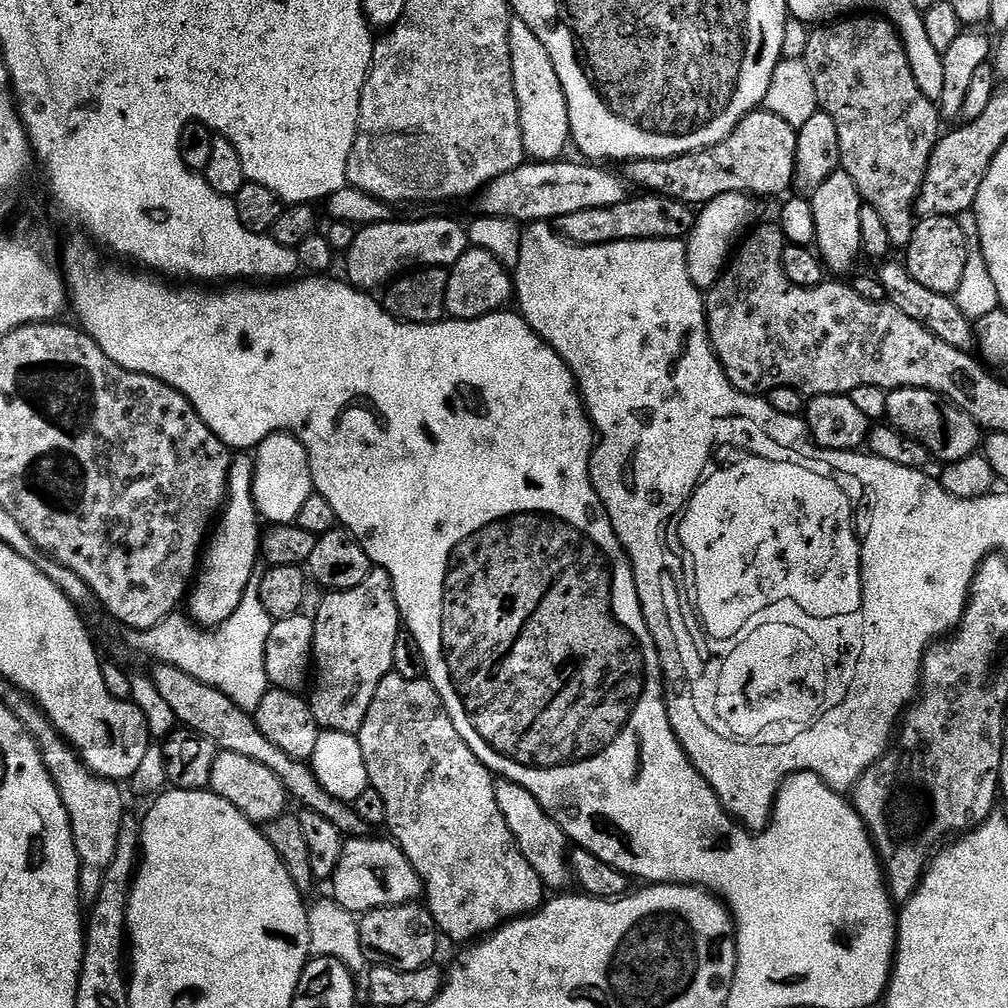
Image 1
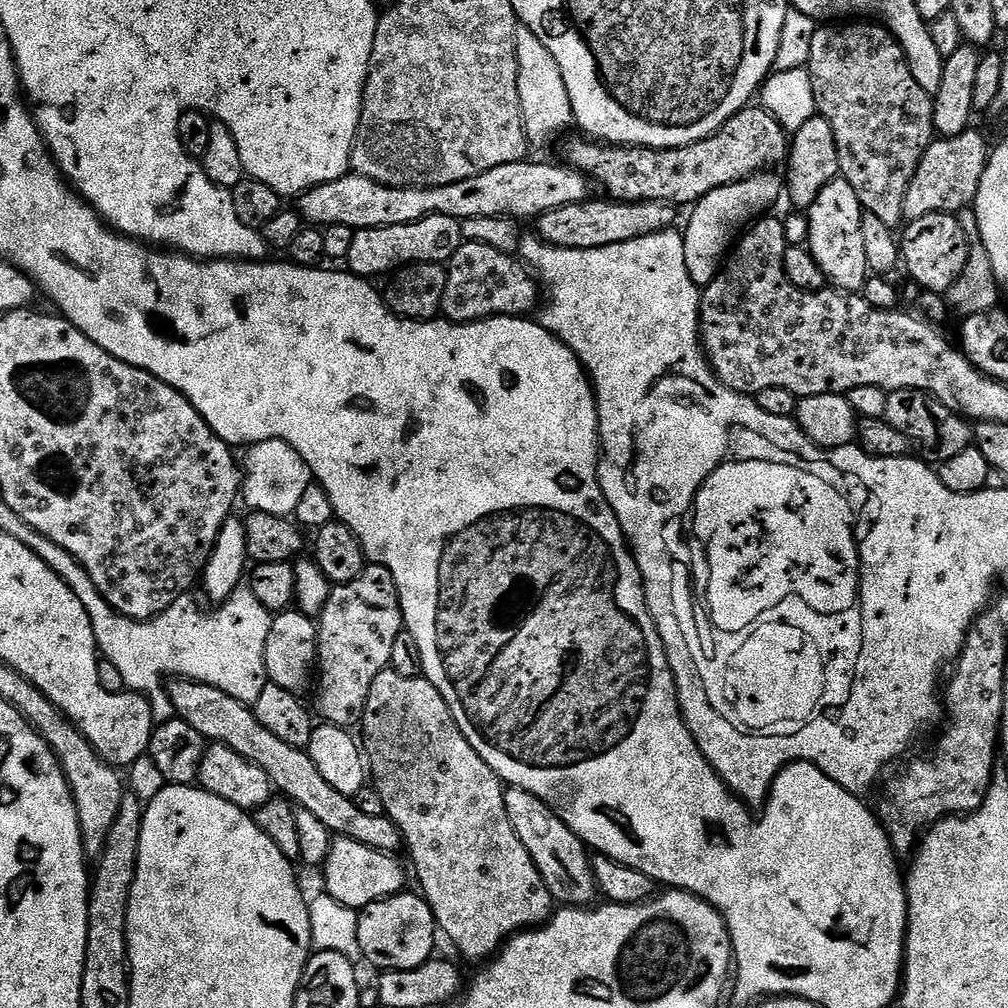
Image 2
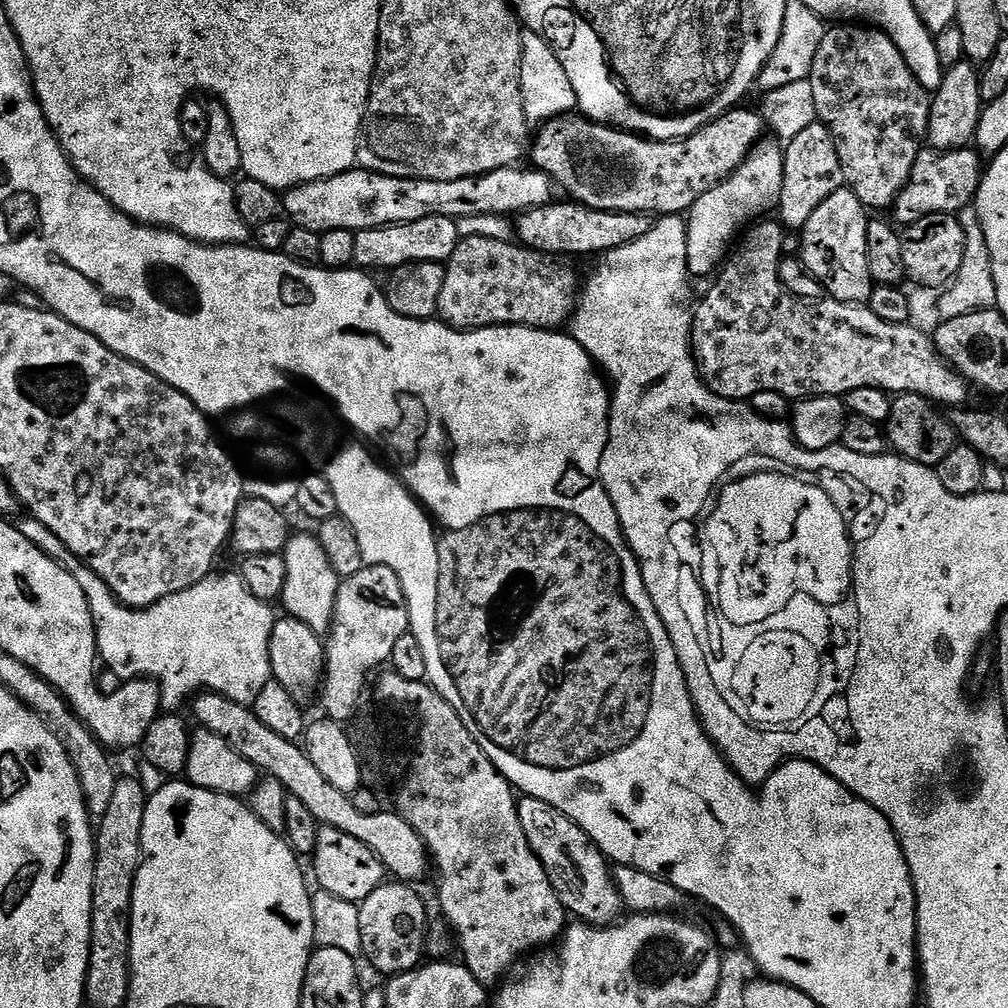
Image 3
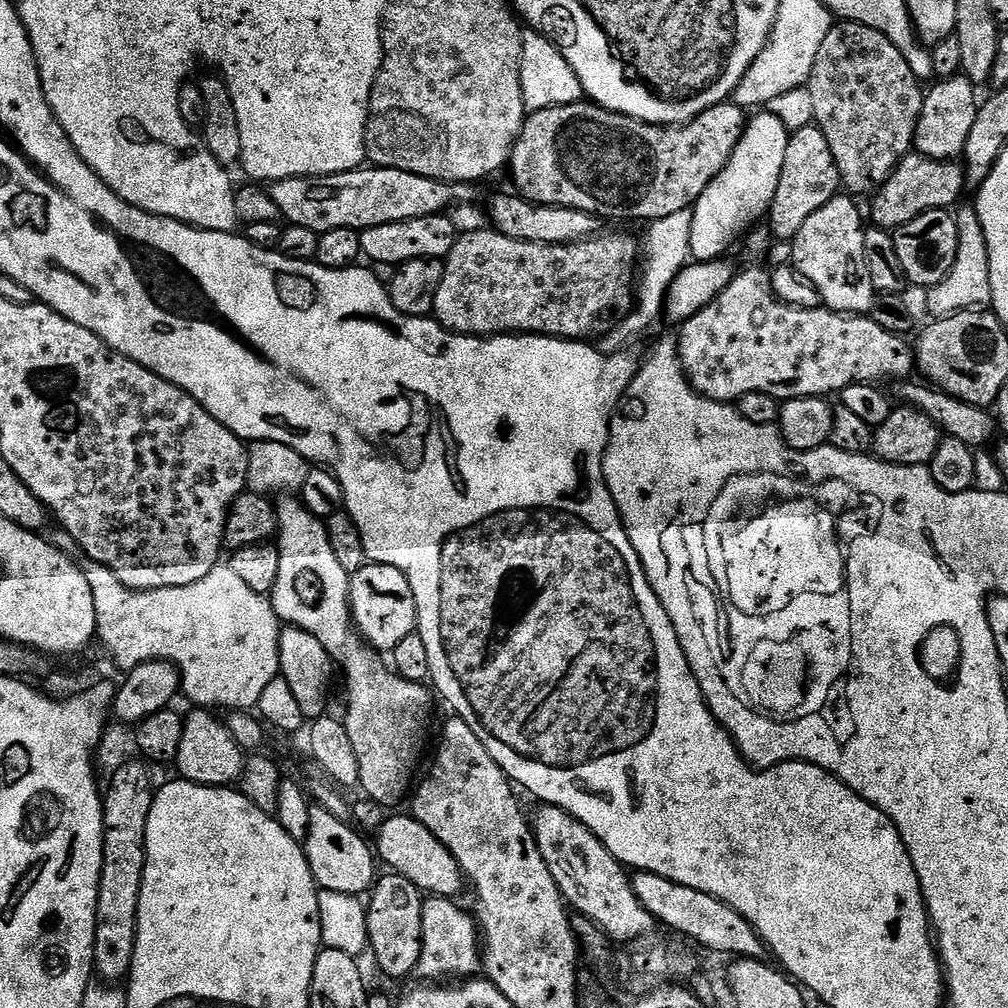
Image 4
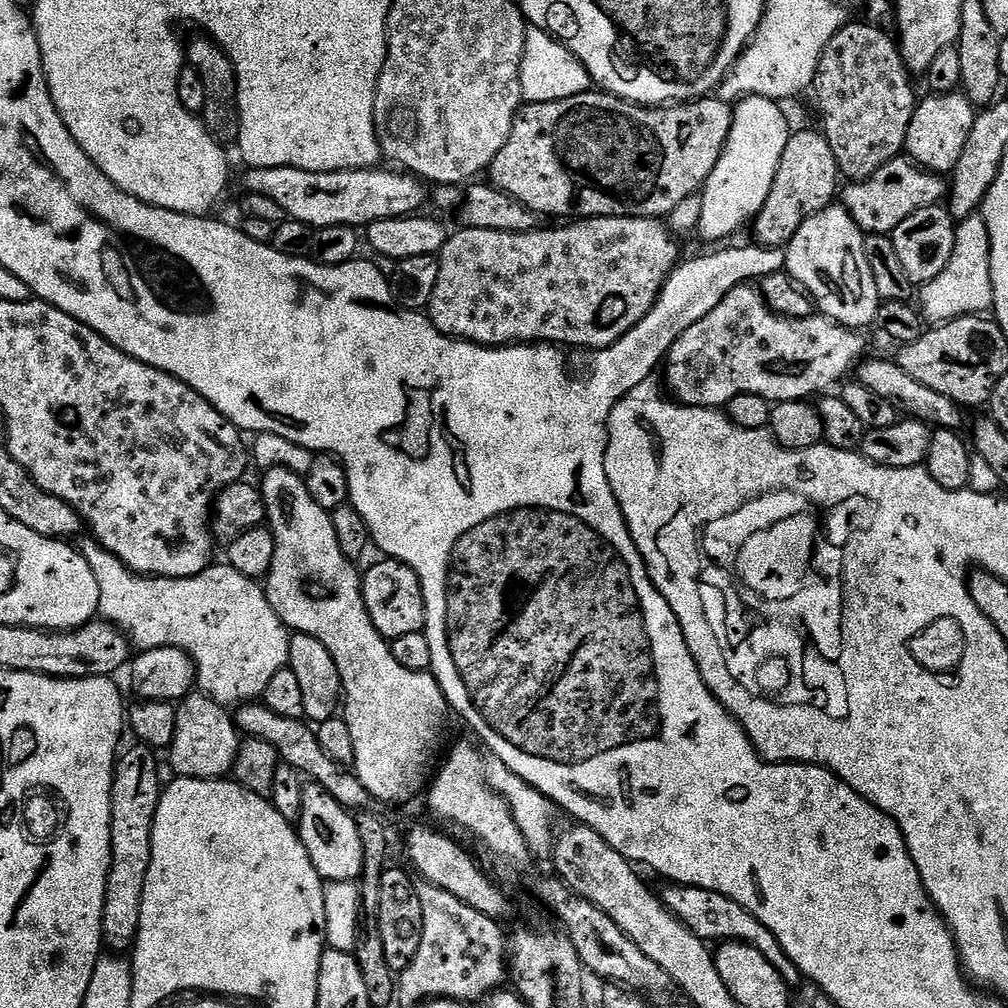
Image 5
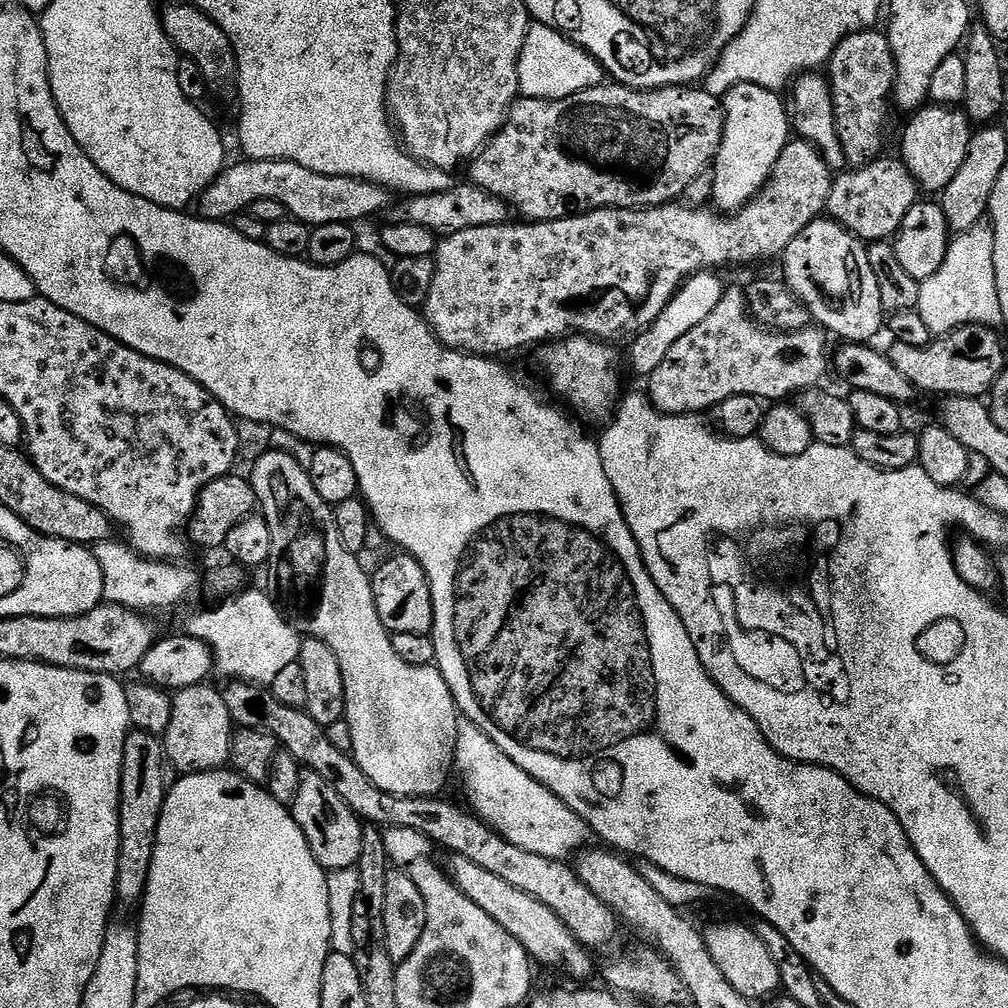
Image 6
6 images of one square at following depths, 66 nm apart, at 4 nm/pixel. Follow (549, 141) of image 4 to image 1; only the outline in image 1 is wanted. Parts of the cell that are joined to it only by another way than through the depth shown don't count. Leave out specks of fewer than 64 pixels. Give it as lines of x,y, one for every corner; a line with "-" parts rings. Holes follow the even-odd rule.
757,110
746,114
725,140
701,152
672,156
668,160
634,160
627,165
629,185
648,194
669,196
683,204
703,206
722,194
780,196
796,178
796,134
778,114

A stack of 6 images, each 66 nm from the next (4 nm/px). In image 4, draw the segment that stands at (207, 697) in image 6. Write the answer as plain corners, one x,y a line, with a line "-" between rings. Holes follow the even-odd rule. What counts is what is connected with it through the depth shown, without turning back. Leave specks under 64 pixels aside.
192,710
184,716
184,729
182,730
182,746
178,746
178,754
174,761
183,779
195,784
209,784
211,788
232,786
239,781
244,772
246,753
240,748
230,734
227,723
220,720
215,711

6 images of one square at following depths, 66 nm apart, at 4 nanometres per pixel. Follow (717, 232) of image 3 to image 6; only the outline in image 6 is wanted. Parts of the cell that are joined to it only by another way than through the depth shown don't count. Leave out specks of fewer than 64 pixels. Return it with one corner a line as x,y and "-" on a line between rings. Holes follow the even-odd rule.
749,82
723,93
724,137
712,168
714,190
711,198
711,203
721,213
735,214
760,193
769,174
774,170
774,162
778,162
782,150
788,145
790,112
786,104
784,109
783,102
775,96
777,93
769,88

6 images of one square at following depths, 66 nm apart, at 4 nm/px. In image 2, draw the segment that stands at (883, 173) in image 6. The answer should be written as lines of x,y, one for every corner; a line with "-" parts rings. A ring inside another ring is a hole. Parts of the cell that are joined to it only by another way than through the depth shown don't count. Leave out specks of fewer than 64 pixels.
975,130
933,139
926,154
922,154
922,162
918,162
918,170
910,182
910,190
906,192
905,221
926,218
926,214
935,212
959,214
975,205
978,186
982,182
989,155
990,143
982,133

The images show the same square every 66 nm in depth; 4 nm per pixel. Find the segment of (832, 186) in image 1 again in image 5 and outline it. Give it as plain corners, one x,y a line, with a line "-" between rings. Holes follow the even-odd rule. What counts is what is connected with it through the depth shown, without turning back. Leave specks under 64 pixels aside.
829,206
806,218
806,222
798,226
798,234
794,234
794,238
786,246
786,271
815,300
819,315
827,316
835,324
857,330
867,329
867,324
875,325
882,303
878,289
874,286
874,274
870,274
870,262
866,262
864,237
865,233
861,232
854,218
850,218
843,206

